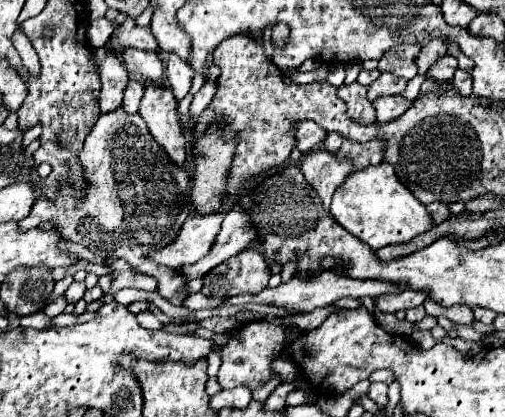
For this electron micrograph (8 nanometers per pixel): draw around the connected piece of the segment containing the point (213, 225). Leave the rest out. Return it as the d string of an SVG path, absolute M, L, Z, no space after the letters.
M223 214L213 216L189 216L181 226L177 238L161 250L149 252L149 258L157 264L179 268L181 264L193 264L205 252L209 252L219 228L223 222Z

